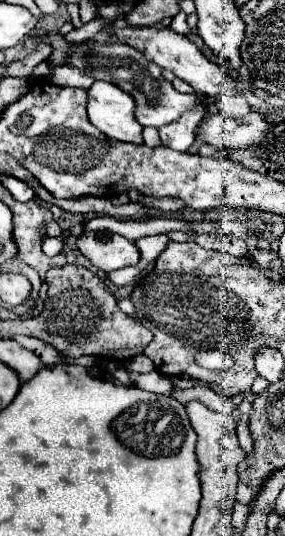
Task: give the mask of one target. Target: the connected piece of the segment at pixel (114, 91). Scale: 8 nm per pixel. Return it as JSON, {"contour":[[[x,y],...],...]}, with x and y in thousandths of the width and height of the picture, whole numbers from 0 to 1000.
{"contour":[[[330,151],[309,166],[309,222],[365,252],[442,263],[498,267],[498,237],[470,222],[470,185],[421,162],[379,151]]]}

